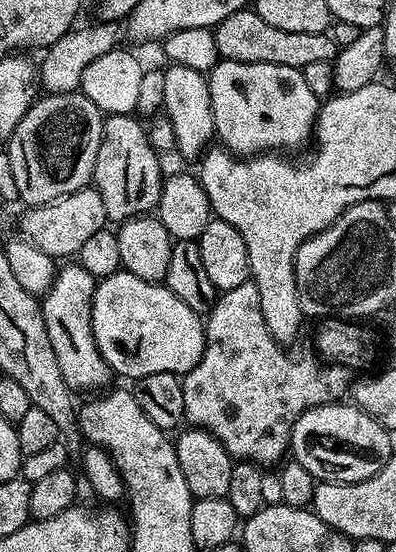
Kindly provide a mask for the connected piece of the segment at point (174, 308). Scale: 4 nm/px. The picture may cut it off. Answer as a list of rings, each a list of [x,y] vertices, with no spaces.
[[[122,270],[102,277],[96,283],[95,293],[93,294],[93,338],[97,342],[97,350],[101,350],[101,358],[105,358],[105,362],[116,377],[128,376],[128,381],[134,382],[145,378],[145,374],[165,374],[166,372],[186,374],[191,372],[193,366],[197,366],[197,362],[203,357],[203,347],[205,346],[204,331],[205,324],[201,319],[200,313],[189,310],[189,306],[185,306],[185,302],[181,302],[181,298],[177,298],[177,294],[173,294],[173,290],[169,290],[166,283],[154,284],[153,282],[145,282],[145,278],[137,278],[137,274],[129,274]]]

